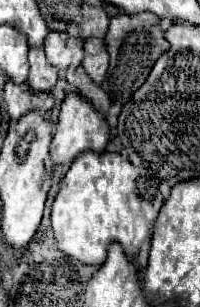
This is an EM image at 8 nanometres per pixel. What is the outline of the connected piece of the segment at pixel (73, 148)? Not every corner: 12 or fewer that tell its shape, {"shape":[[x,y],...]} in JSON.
{"shape":[[70,93],[60,109],[50,157],[72,163],[102,153],[108,123]]}

